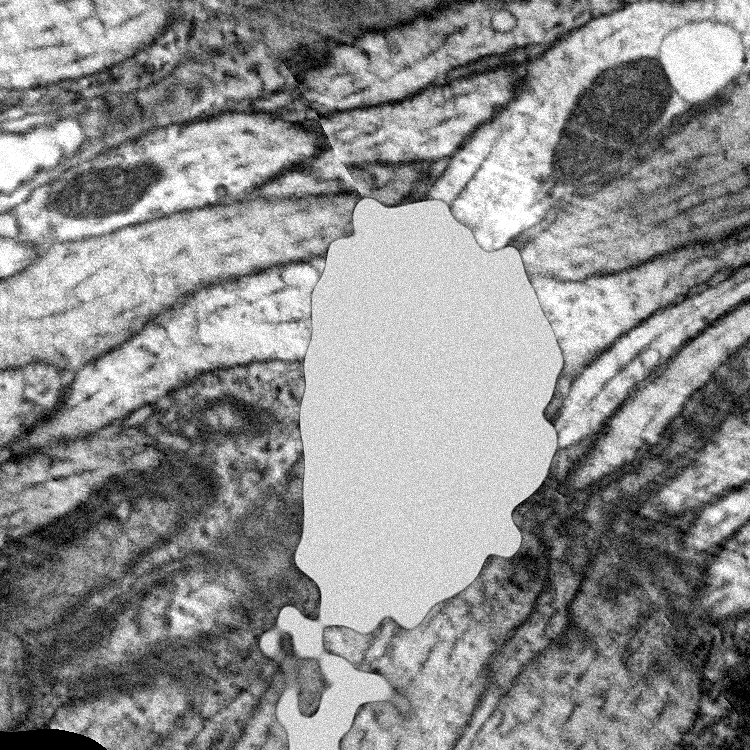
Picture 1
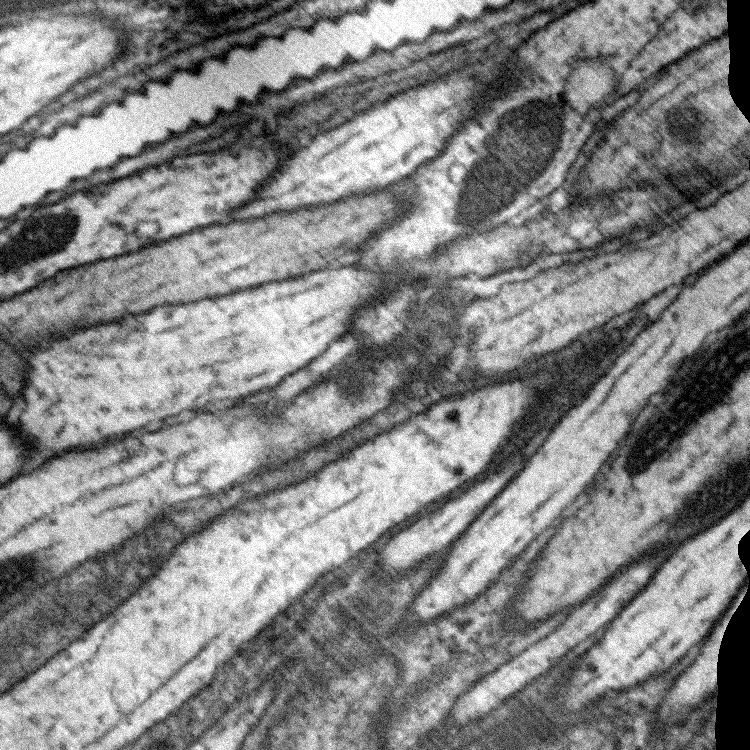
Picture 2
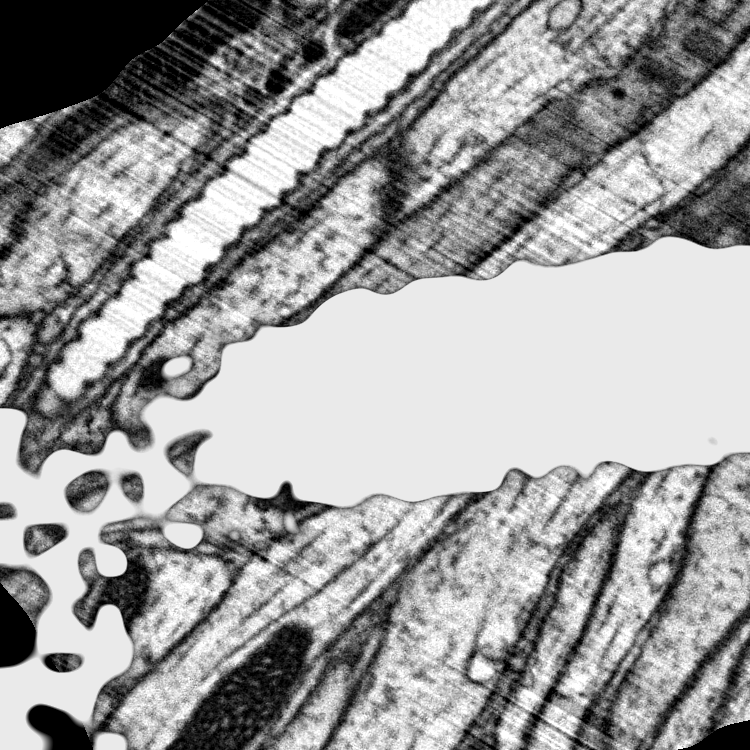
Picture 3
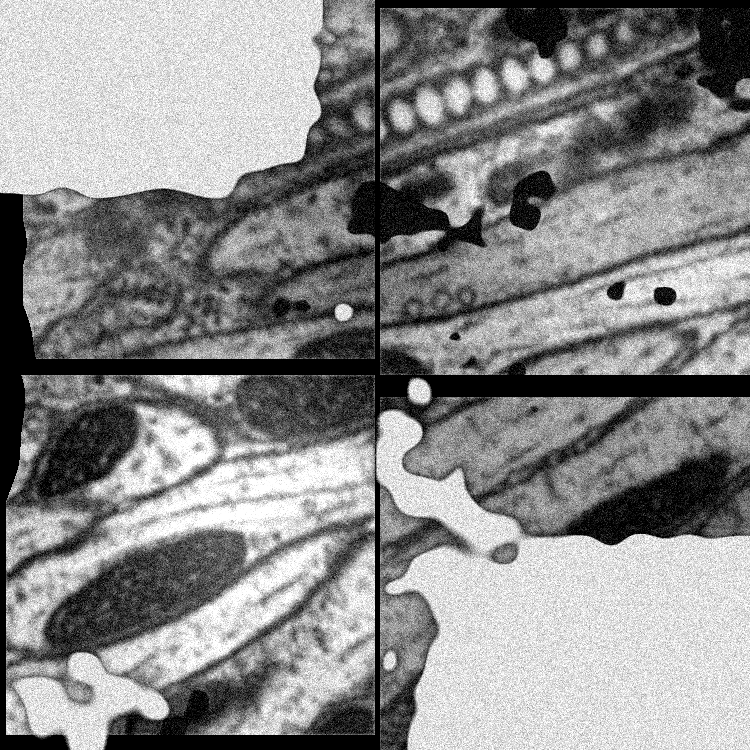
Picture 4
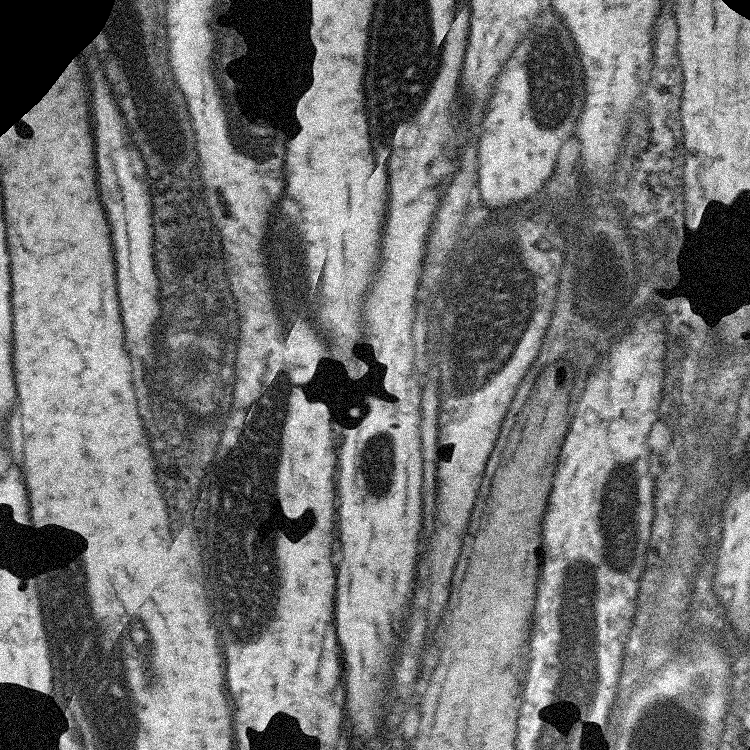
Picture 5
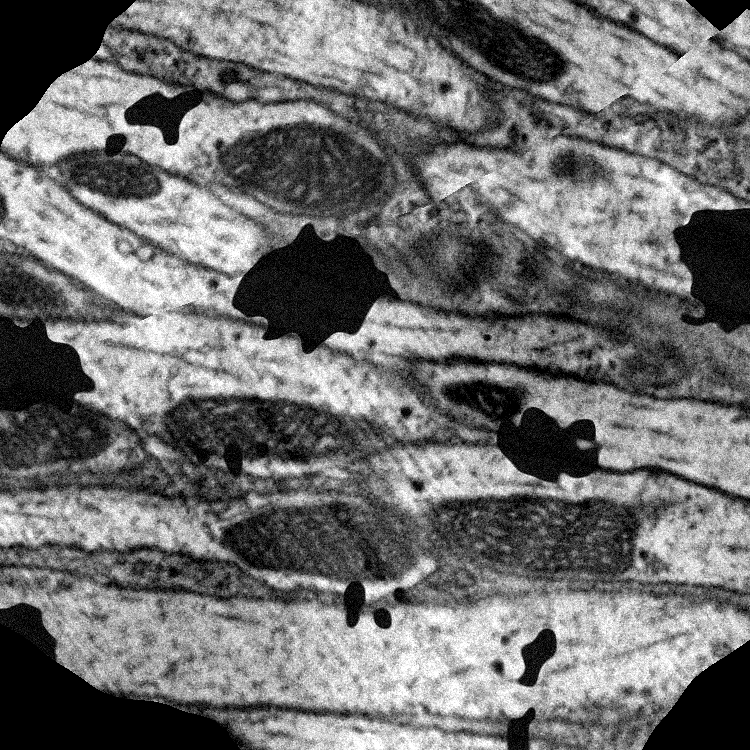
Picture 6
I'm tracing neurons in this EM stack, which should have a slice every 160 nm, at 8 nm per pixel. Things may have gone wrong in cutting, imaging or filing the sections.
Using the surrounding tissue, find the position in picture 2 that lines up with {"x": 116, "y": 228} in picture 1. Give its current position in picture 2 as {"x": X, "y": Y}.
{"x": 11, "y": 300}

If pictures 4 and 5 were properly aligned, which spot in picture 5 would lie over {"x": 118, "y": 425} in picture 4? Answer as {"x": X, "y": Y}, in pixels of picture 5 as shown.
{"x": 561, "y": 89}

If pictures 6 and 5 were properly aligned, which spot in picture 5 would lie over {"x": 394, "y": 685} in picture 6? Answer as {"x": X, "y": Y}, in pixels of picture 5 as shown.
{"x": 65, "y": 474}

